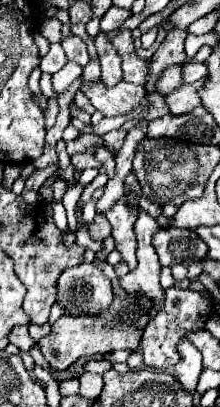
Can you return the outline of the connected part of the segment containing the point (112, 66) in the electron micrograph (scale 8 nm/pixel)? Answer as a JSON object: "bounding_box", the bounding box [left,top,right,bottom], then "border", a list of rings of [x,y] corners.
{"bounding_box":[95,33,121,87],"border":[[[99,33],[95,37],[95,47],[99,53],[99,61],[101,61],[101,79],[113,87],[115,83],[119,83],[121,77],[121,55],[117,53],[117,49],[111,45],[111,41],[107,39],[107,33]]]}

